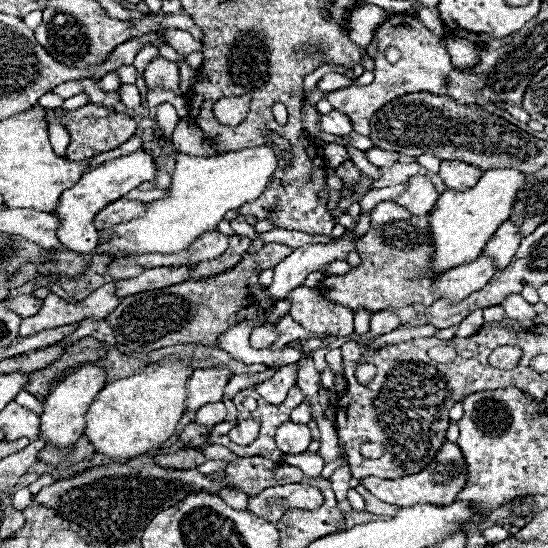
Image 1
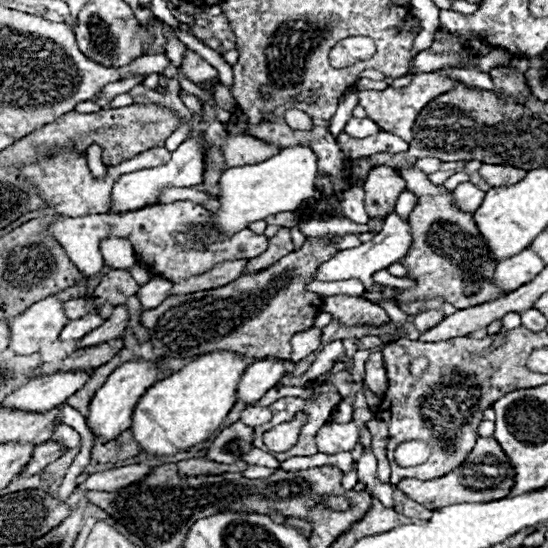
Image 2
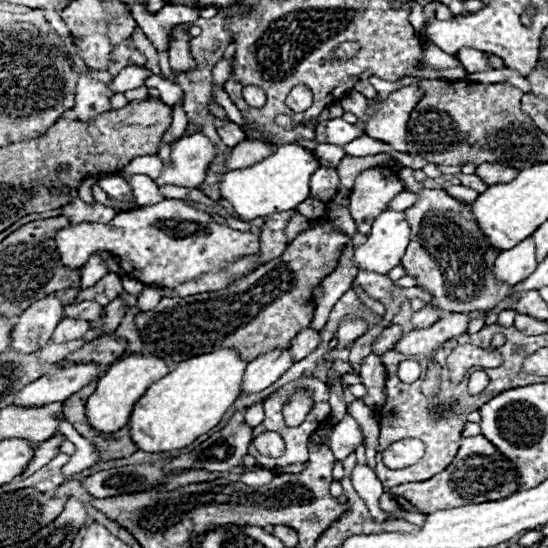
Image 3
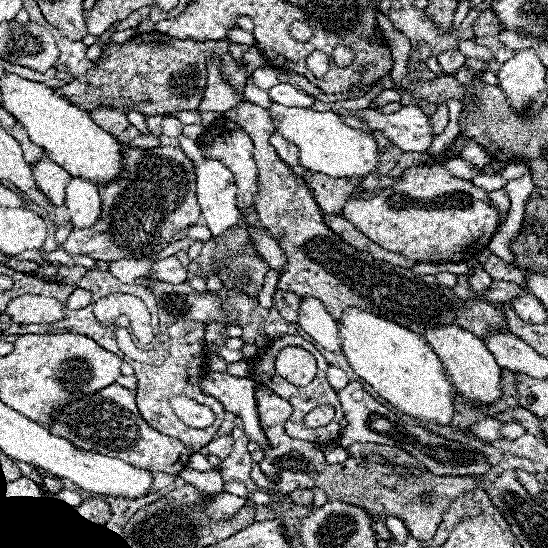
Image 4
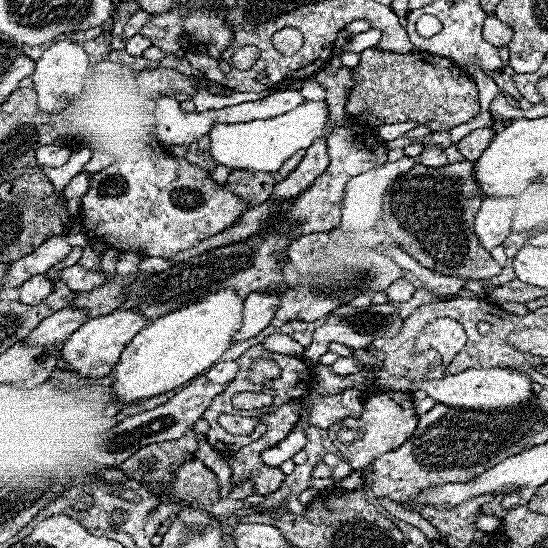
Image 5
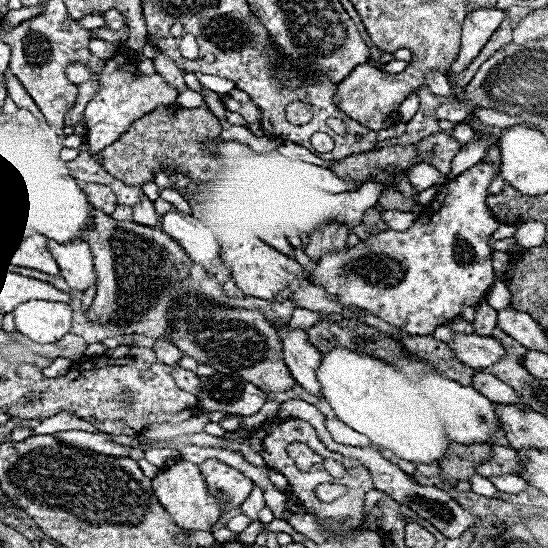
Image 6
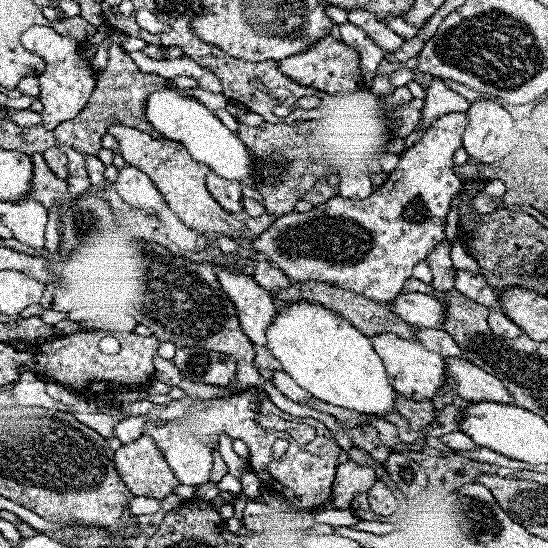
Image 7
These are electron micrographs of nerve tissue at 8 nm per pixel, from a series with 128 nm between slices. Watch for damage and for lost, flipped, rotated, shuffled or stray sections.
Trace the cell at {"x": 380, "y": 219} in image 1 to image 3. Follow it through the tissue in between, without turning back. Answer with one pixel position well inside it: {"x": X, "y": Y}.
{"x": 448, "y": 256}

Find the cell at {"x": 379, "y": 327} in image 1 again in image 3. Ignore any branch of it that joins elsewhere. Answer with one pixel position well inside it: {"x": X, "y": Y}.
{"x": 424, "y": 318}

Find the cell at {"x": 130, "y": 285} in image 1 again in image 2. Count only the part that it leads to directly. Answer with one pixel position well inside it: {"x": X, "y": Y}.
{"x": 224, "y": 273}

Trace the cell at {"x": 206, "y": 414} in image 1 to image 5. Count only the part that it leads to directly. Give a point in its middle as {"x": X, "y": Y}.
{"x": 224, "y": 372}

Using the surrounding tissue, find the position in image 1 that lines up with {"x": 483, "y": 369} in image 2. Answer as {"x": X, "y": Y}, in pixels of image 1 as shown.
{"x": 445, "y": 367}

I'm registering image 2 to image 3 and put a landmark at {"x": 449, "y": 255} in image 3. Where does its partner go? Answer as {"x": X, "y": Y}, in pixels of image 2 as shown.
{"x": 460, "y": 254}

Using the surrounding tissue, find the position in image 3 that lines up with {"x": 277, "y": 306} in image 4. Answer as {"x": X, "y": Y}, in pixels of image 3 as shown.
{"x": 323, "y": 345}

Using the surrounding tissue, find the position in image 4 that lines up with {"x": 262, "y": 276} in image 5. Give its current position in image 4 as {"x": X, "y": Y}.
{"x": 303, "y": 274}

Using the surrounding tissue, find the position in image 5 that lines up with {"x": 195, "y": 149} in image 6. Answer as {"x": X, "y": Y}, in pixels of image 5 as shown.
{"x": 389, "y": 89}

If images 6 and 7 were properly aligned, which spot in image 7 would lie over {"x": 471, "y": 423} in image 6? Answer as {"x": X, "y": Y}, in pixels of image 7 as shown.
{"x": 434, "y": 385}

